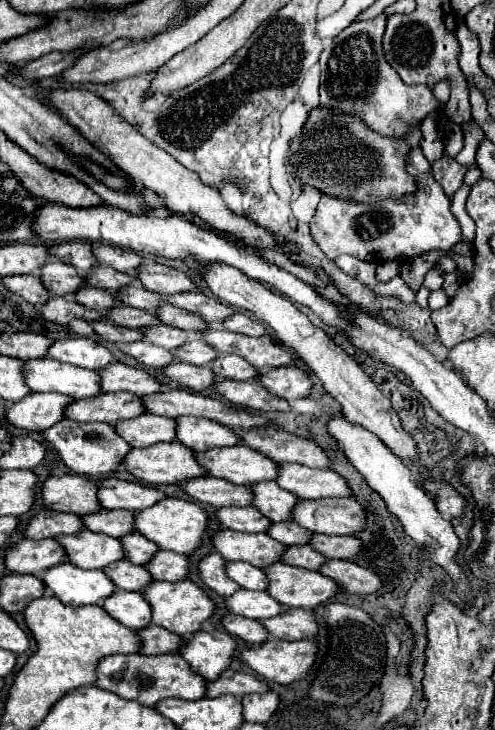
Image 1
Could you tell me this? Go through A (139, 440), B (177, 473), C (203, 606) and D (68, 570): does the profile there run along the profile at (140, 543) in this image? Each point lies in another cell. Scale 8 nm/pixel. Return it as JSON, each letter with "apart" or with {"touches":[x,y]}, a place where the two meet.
{"A":"apart","B":"apart","C":"apart","D":"apart"}

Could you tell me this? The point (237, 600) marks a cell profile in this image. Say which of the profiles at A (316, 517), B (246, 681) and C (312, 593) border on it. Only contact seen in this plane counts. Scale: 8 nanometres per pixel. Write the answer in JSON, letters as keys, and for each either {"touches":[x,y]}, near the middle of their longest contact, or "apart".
{"A":"apart","B":"apart","C":{"touches":[274,598]}}

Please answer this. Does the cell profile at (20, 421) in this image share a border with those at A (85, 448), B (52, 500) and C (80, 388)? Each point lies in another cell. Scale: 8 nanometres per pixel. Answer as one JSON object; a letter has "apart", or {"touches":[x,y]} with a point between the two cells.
{"A":{"touches":[52,425]},"B":"apart","C":{"touches":[53,392]}}

